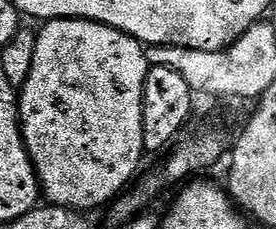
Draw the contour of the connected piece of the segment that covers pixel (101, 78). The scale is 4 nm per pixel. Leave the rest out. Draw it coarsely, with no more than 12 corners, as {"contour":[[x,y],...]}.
{"contour":[[49,19],[18,91],[43,198],[137,178],[145,48]]}

